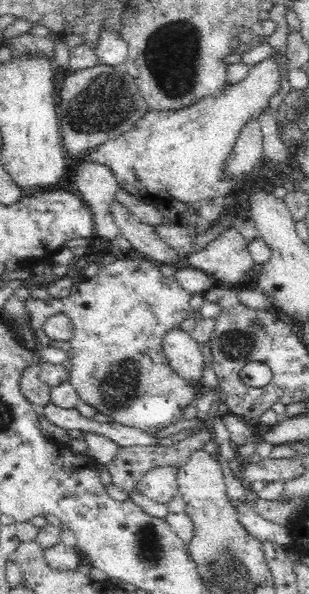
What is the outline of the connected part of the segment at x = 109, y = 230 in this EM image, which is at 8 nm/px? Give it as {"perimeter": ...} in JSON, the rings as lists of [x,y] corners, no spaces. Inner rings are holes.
{"perimeter":[[[84,160],[75,171],[74,182],[81,200],[92,211],[94,219],[94,236],[105,240],[115,239],[121,235],[110,210],[111,202],[118,190],[118,181],[110,167],[102,163]]]}

